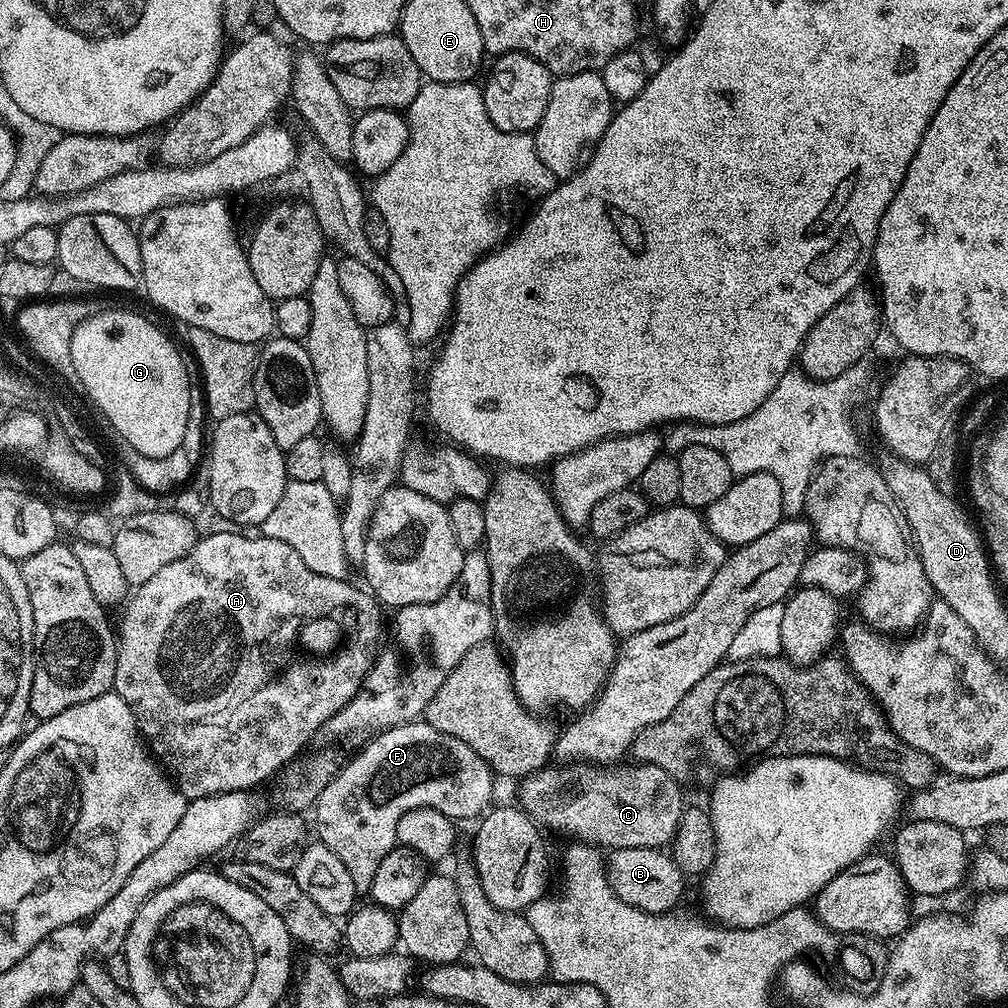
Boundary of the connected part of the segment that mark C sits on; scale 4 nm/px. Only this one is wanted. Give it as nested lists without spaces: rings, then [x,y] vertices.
[[[640,762],[635,767],[636,788],[628,788],[627,778],[612,772],[616,770],[600,770],[595,776],[592,773],[595,771],[584,768],[556,771],[548,766],[523,777],[519,803],[541,825],[570,832],[576,835],[577,841],[595,842],[604,850],[663,849],[675,841],[684,817],[686,801],[680,793],[681,785],[673,776],[666,774],[666,770],[653,764]]]

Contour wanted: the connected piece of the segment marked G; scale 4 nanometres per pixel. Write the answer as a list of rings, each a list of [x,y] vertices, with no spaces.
[[[112,308],[109,312],[93,311],[92,315],[87,316],[78,326],[78,330],[74,330],[74,338],[70,342],[70,358],[74,362],[75,379],[80,380],[85,394],[92,399],[93,406],[108,419],[109,426],[129,444],[127,447],[131,451],[142,454],[146,458],[166,458],[170,454],[181,451],[186,434],[186,422],[190,422],[190,398],[194,385],[192,385],[191,378],[188,377],[188,364],[184,361],[183,354],[176,349],[175,342],[154,321],[147,320],[140,312],[127,312],[124,308]]]

